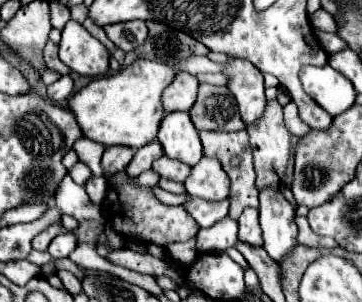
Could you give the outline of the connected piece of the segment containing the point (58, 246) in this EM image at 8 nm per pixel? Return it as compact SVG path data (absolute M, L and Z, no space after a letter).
M63 232L59 236L55 236L47 248L47 252L53 256L53 258L67 258L69 252L77 246L77 240L71 232Z

